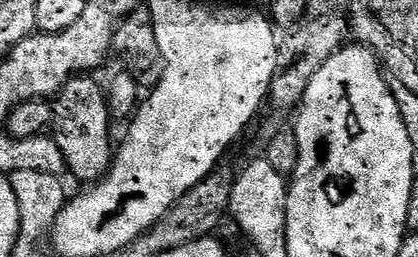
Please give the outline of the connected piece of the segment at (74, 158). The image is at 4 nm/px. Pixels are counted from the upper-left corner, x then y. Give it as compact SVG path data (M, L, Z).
M93 76L70 78L61 91L52 99L53 124L51 137L59 144L65 157L68 173L74 174L85 184L96 184L109 173L115 157L115 142L109 139L111 111L104 85L100 86Z

